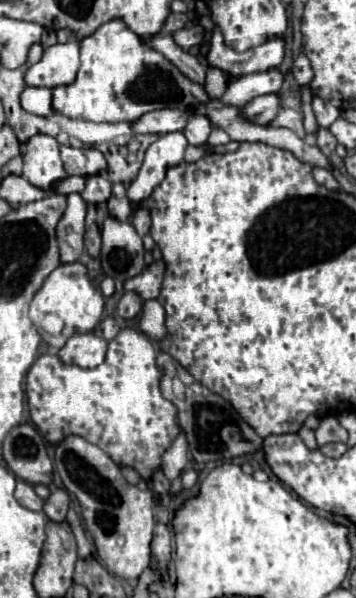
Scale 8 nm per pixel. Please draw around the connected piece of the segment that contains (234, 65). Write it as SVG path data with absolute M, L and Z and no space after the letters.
M214 28L210 38L210 48L206 54L206 62L210 68L222 70L226 76L238 78L252 72L266 72L280 66L284 58L284 40L272 38L262 46L250 48L246 52L236 52L224 44L224 38L218 28Z

